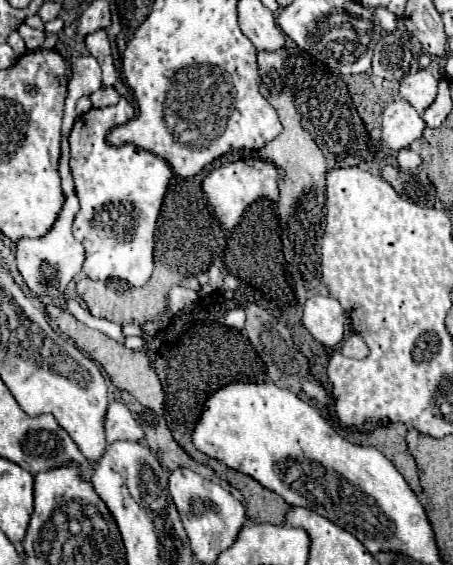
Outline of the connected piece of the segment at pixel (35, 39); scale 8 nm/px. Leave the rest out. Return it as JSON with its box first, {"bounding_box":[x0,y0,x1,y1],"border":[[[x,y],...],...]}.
{"bounding_box":[18,25,46,49],"border":[[[20,25],[20,27],[18,27],[18,33],[20,33],[20,37],[26,41],[26,47],[28,47],[28,49],[38,49],[45,41],[46,34],[44,31],[32,29],[32,27],[28,27],[28,25]]]}

